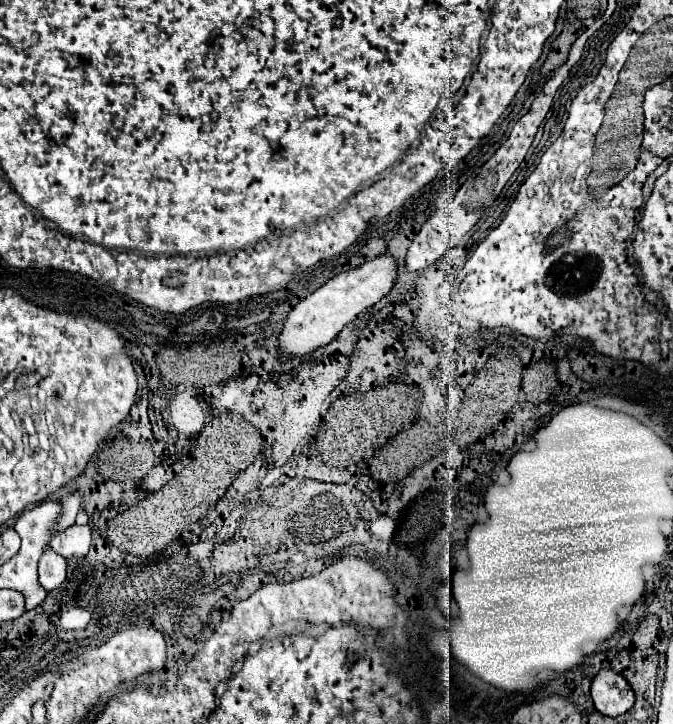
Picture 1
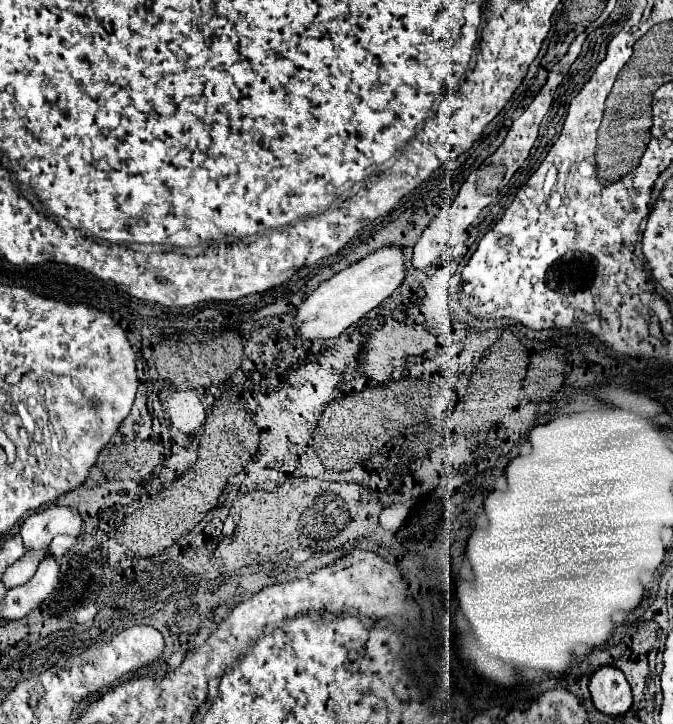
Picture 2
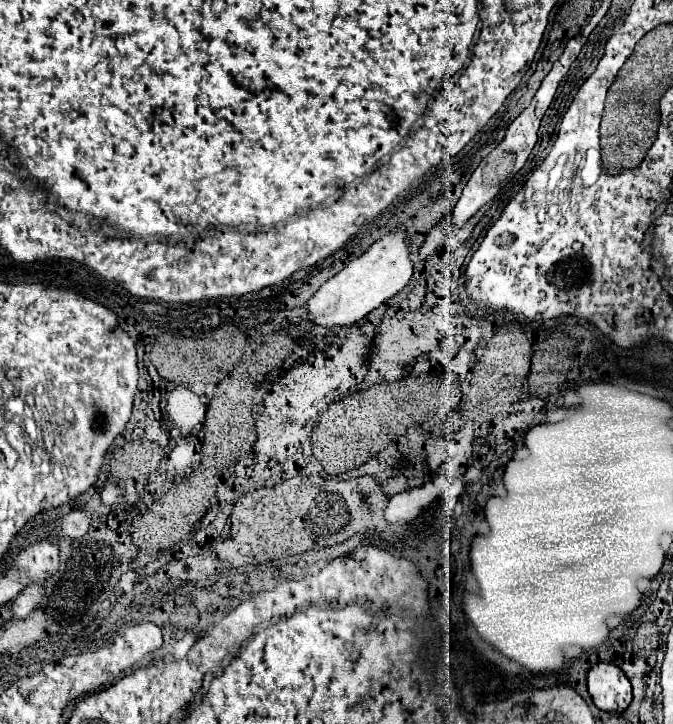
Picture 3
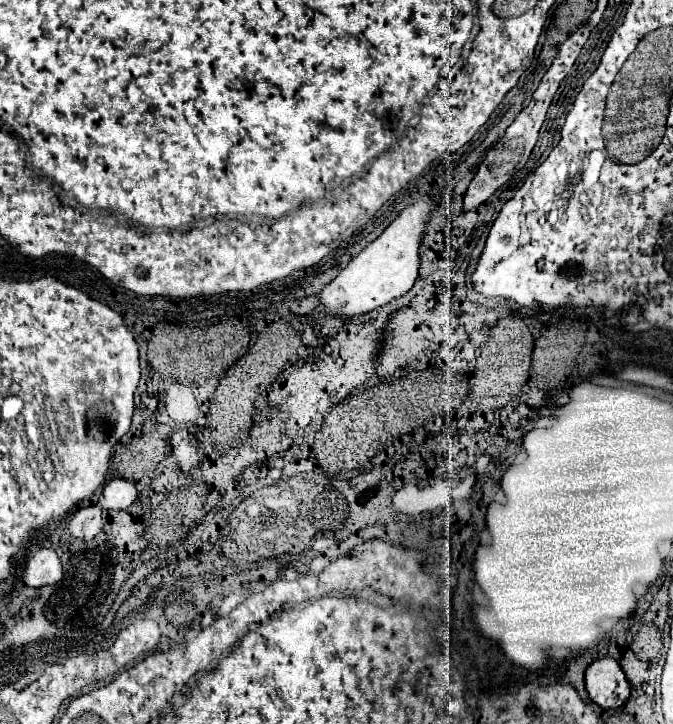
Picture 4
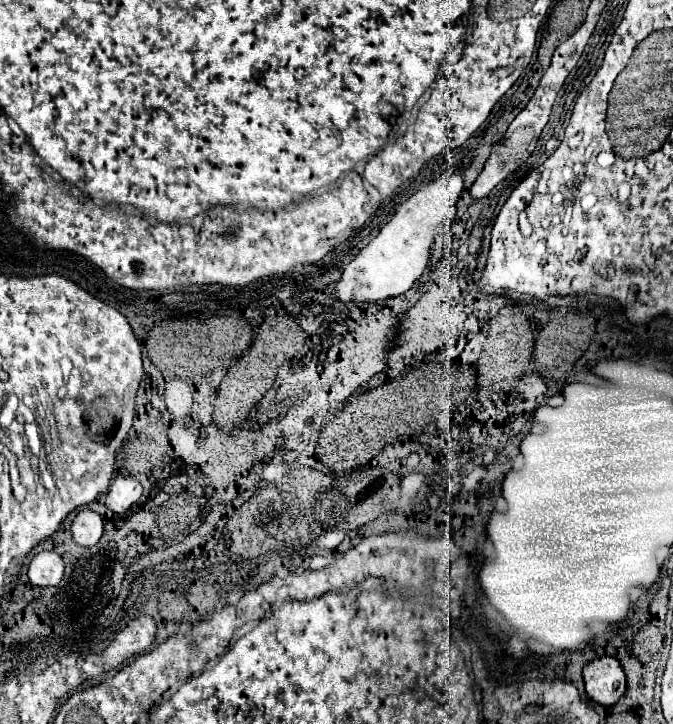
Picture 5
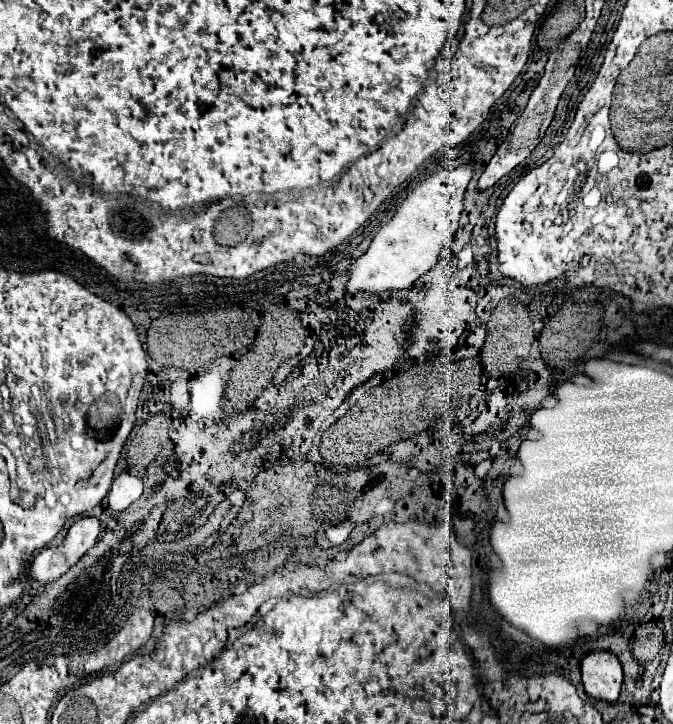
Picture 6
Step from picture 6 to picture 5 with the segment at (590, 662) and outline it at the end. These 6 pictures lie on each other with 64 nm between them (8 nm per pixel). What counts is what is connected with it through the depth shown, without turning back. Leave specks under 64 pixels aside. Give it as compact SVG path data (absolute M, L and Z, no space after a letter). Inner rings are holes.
M614 656L594 658L584 666L582 674L586 694L602 706L614 706L626 692L626 676Z

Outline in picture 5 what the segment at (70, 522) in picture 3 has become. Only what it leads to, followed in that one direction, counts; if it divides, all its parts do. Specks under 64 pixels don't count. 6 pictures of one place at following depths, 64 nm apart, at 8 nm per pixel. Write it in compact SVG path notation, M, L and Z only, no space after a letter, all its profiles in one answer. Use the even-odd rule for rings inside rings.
M80 510L74 518L74 538L76 544L82 548L94 546L102 538L104 520L98 512L92 510Z

